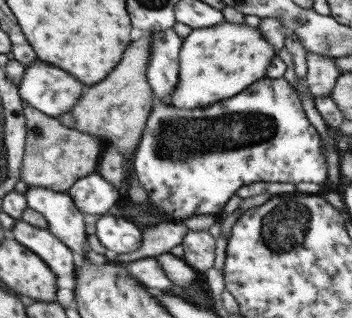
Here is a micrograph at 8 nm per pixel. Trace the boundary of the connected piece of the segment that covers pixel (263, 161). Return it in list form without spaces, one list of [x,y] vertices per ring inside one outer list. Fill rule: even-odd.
[[[262,78],[252,83],[249,87],[241,91],[230,99],[223,99],[209,107],[197,107],[197,109],[177,109],[171,105],[165,105],[164,101],[156,100],[149,114],[147,125],[144,127],[139,145],[136,149],[134,157],[134,171],[137,179],[148,193],[149,199],[152,201],[153,207],[159,209],[169,221],[173,223],[183,223],[195,215],[214,214],[219,216],[229,198],[237,193],[237,189],[249,183],[267,182],[267,183],[319,183],[323,184],[328,180],[327,175],[328,157],[326,156],[326,147],[322,142],[320,133],[313,127],[313,124],[308,120],[302,107],[302,101],[299,99],[296,89],[291,86],[284,78],[269,79]]]

